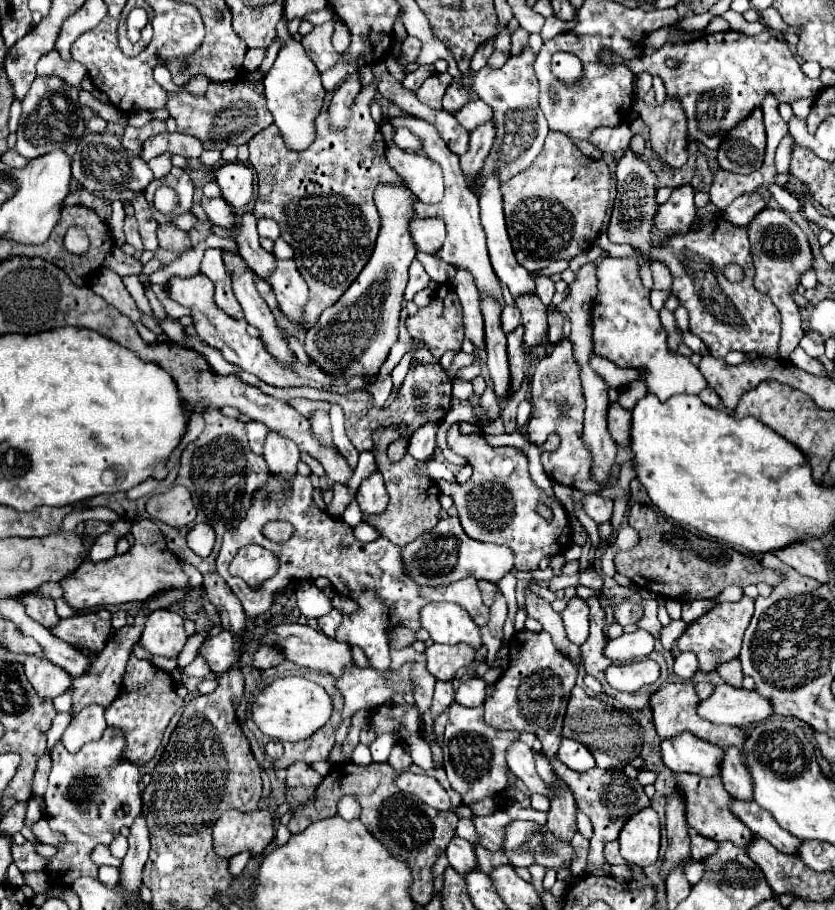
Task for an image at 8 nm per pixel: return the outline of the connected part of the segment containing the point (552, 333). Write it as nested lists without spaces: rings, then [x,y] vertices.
[[[550,311],[548,313],[548,341],[556,343],[562,339],[562,313]]]

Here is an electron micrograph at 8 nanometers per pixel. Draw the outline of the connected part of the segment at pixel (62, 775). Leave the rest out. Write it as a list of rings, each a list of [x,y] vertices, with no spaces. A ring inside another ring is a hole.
[[[106,729],[100,741],[84,745],[76,755],[66,753],[62,743],[52,751],[52,773],[44,795],[44,819],[52,831],[64,835],[64,843],[56,847],[56,855],[50,857],[50,863],[44,867],[52,877],[52,883],[70,887],[72,881],[82,875],[98,877],[98,865],[90,859],[94,847],[112,843],[112,839],[120,835],[120,829],[132,827],[134,819],[140,815],[140,767],[120,763],[118,757],[122,751],[124,735],[116,729]]]

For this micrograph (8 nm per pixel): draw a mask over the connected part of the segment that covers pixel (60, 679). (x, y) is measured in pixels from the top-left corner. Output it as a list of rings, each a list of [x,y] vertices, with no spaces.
[[[34,655],[26,657],[24,673],[42,699],[54,699],[66,693],[72,685],[72,677],[64,669],[52,665],[48,659],[38,659]]]

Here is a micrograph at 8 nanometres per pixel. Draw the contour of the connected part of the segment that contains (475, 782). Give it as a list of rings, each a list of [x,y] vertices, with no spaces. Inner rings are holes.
[[[456,703],[448,709],[448,723],[444,731],[444,769],[454,791],[460,793],[464,805],[472,805],[488,797],[488,793],[502,793],[508,785],[506,751],[508,745],[520,739],[516,731],[498,731],[484,721],[484,705],[476,708],[460,707]]]

